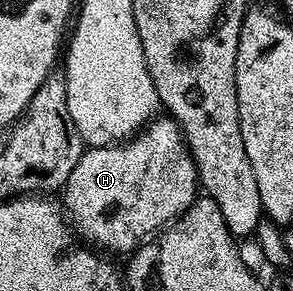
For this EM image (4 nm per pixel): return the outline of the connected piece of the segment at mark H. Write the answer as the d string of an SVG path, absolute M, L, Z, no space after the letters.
M157 116L126 141L112 146L90 146L82 149L79 164L75 164L75 168L71 168L71 176L67 176L64 194L63 206L67 211L68 221L86 243L110 255L128 255L142 242L160 234L166 226L176 222L199 196L197 161L193 159L177 121L168 116Z

